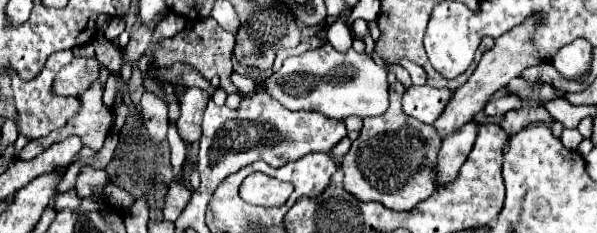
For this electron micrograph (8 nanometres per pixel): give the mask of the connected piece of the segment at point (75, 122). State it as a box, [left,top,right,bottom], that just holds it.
[18,80,112,160]

